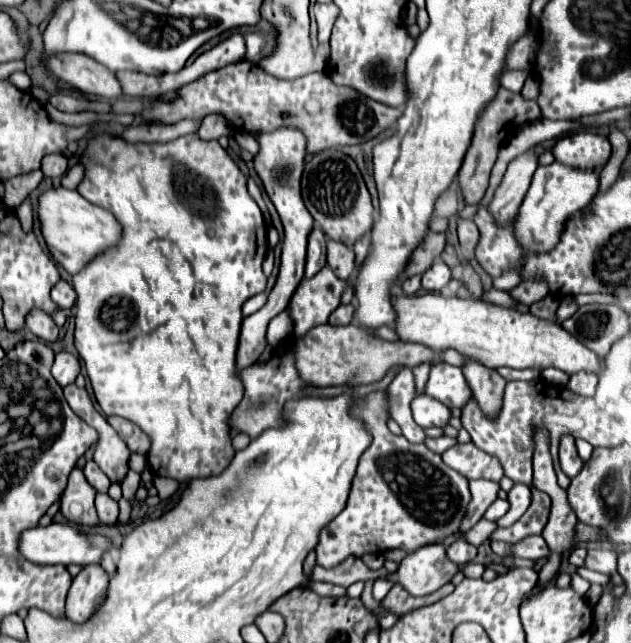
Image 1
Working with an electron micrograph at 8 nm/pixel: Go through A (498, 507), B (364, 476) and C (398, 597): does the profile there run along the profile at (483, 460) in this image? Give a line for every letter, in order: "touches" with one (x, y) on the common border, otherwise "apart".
A: apart
B: touches (453, 468)
C: apart

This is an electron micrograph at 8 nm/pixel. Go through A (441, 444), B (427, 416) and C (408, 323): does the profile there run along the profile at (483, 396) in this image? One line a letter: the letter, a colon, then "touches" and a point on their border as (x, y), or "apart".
A: apart
B: apart
C: touches (480, 362)

